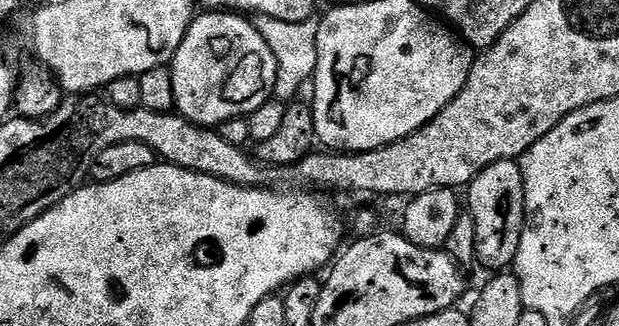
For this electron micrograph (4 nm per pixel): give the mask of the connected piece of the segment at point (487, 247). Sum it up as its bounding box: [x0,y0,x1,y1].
[466,159,524,273]

